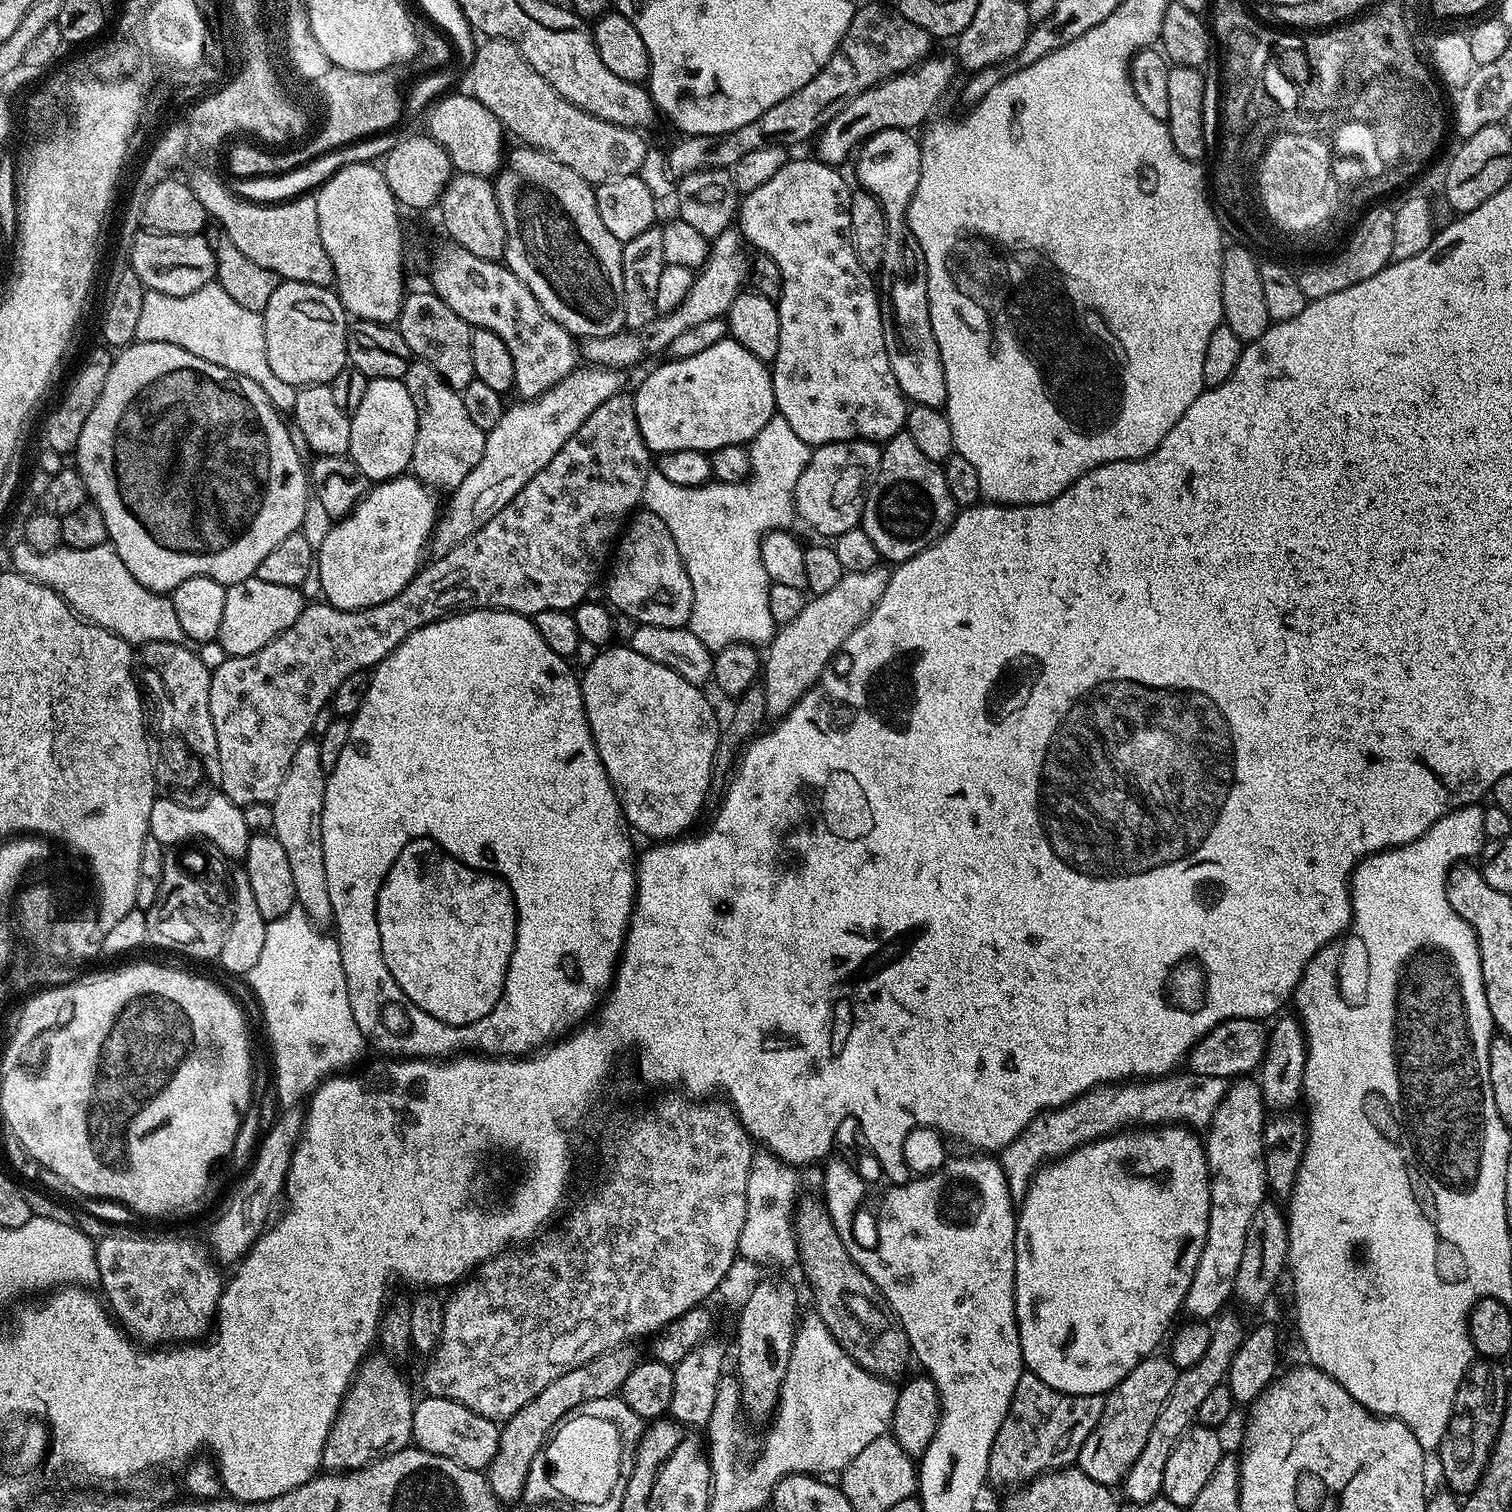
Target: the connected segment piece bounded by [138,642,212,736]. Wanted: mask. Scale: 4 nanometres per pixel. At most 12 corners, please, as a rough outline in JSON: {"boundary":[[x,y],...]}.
{"boundary":[[187,643],[138,656],[164,684],[175,731],[208,732],[212,672]]}

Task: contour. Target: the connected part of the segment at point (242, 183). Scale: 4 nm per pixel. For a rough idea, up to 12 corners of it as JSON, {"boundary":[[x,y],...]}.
{"boundary":[[379,133],[298,167],[236,178],[253,203],[281,203],[313,191],[348,164],[386,156],[399,137]]}

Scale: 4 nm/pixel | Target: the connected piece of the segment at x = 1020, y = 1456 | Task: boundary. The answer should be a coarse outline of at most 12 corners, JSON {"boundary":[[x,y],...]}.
{"boundary":[[1021,1375],[987,1483],[1012,1490],[1075,1465],[1104,1396]]}

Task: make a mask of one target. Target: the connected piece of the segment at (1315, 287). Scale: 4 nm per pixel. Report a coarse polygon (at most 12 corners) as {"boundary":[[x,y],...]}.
{"boundary":[[1389,209],[1365,211],[1349,254],[1304,276],[1309,301],[1366,282],[1388,267],[1397,219]]}

